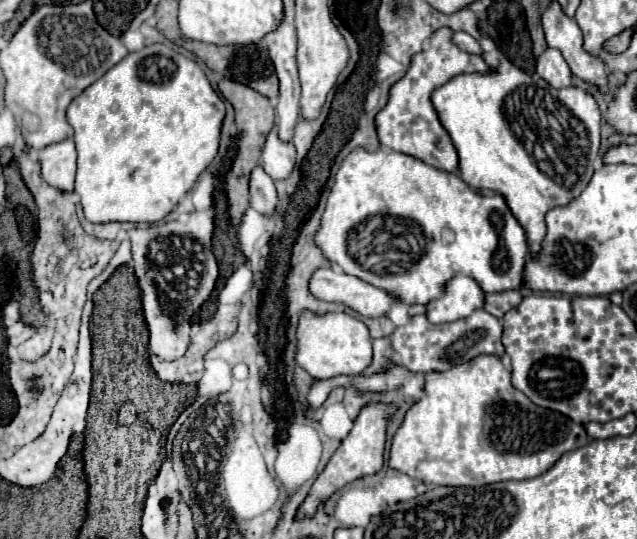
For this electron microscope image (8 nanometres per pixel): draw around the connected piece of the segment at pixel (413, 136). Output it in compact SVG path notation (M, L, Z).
M440 28L440 32L432 34L430 44L426 44L422 52L412 56L410 68L398 82L392 84L388 102L376 114L374 122L376 122L378 140L382 146L416 156L426 164L432 164L434 168L440 168L446 172L458 172L456 148L438 120L438 114L430 102L430 94L434 88L444 84L444 80L450 80L460 72L486 72L488 66L480 56L468 54L460 50L456 44L452 44L450 36L452 36L450 28Z

